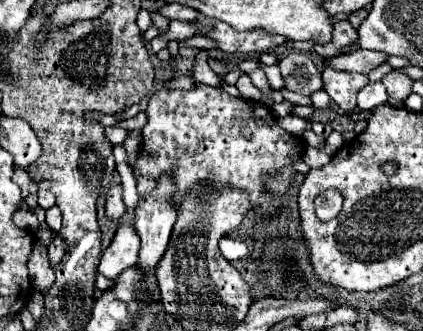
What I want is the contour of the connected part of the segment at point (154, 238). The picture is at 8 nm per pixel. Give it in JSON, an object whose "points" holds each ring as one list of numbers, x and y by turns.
{"points":[[164,176,164,178,160,178,160,182,156,184,154,192,148,198,140,198,140,204,136,208,136,224,134,226,136,226,136,232,142,240,142,248,140,248,140,256,138,256,136,266,142,274,152,274,158,268,158,264,160,264,166,248,168,248,172,226,176,222,176,210,170,204,174,190,176,190,176,186,172,184,172,180,168,176]]}

